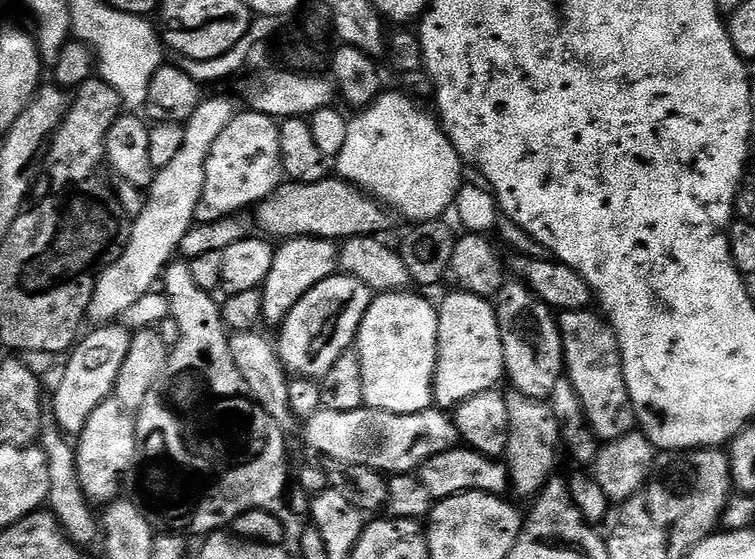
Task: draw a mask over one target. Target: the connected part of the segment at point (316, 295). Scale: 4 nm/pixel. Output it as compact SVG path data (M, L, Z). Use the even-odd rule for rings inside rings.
M337 274L315 284L279 325L278 353L281 364L293 377L322 378L330 366L338 362L340 355L355 345L360 323L373 299L372 289L356 276Z

